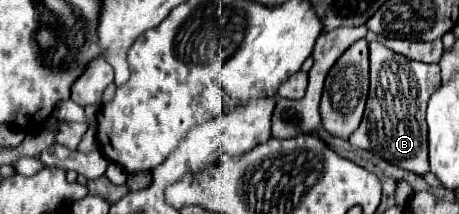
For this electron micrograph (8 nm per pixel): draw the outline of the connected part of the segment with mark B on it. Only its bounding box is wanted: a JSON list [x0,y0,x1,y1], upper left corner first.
[351,39,441,175]

